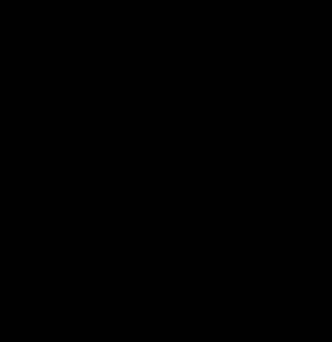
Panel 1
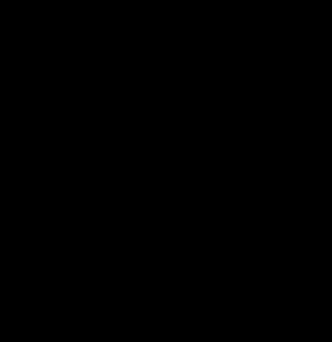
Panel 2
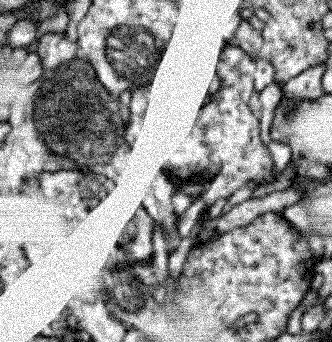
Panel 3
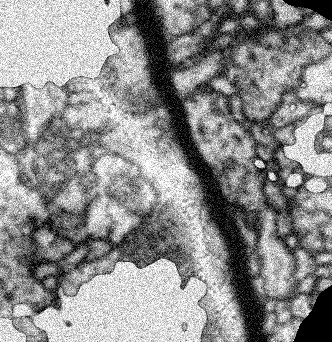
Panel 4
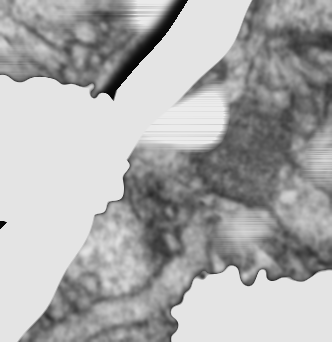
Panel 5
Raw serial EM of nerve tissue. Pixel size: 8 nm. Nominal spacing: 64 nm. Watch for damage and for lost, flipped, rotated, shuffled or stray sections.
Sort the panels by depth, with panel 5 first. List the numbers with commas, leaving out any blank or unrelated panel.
5, 4, 3

